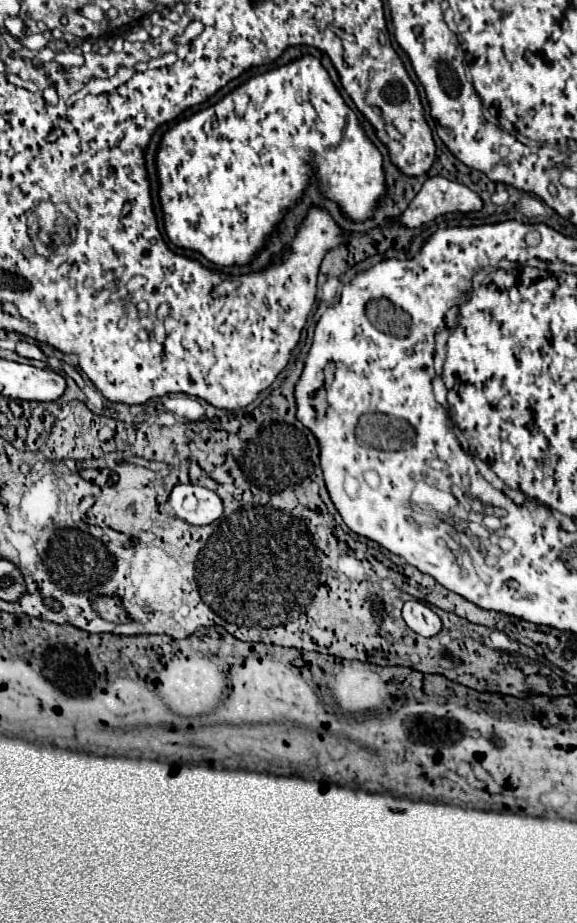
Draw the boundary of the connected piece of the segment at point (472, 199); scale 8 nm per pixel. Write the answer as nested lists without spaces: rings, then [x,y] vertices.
[[[442,176],[429,178],[422,190],[410,202],[406,212],[399,217],[399,224],[409,228],[420,228],[450,212],[480,212],[482,198],[468,186],[458,182],[447,182]]]

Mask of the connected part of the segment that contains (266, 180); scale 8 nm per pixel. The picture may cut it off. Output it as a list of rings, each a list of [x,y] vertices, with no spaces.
[[[310,54],[248,78],[216,104],[168,128],[160,140],[156,168],[160,182],[158,198],[168,240],[178,248],[202,254],[216,266],[252,264],[256,254],[266,250],[268,236],[308,188],[310,168],[316,172],[324,198],[336,202],[352,222],[370,220],[374,206],[386,194],[384,158],[378,146],[366,136],[356,112],[344,102],[322,62]]]

